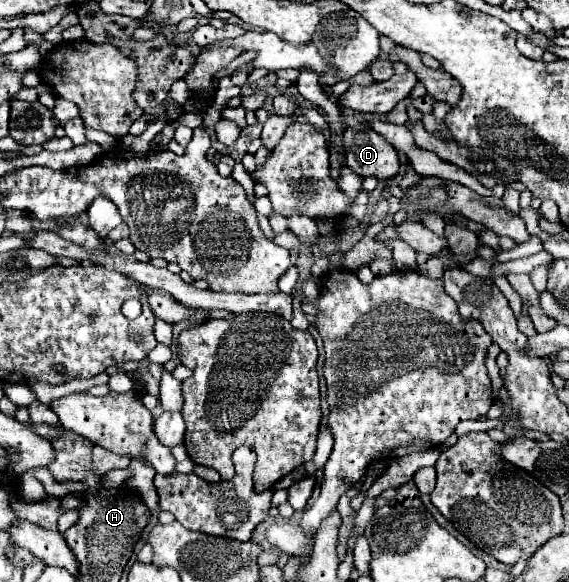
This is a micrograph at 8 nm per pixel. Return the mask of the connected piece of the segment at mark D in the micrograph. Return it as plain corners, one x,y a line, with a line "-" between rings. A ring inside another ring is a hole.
347,128
345,150
345,164
361,178
375,176
377,180
385,182
399,172
399,158
393,146
375,130

